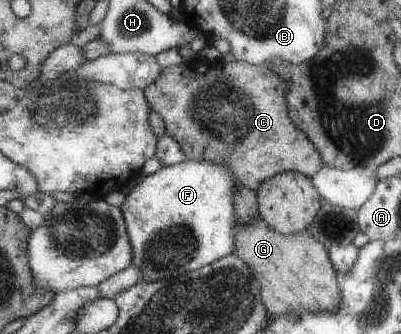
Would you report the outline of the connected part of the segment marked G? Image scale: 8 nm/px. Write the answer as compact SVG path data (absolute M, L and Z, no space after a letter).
M257 215L253 224L237 223L235 243L237 245L235 245L234 254L239 255L239 259L243 259L251 267L253 277L260 285L261 303L265 306L270 317L283 313L291 315L297 311L323 313L323 311L339 311L341 309L343 299L341 299L342 295L339 291L339 283L337 283L337 271L329 259L325 246L311 234L305 231L283 235L269 227L265 220L261 219L261 215Z

